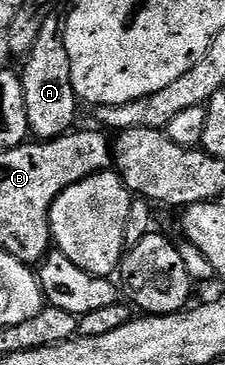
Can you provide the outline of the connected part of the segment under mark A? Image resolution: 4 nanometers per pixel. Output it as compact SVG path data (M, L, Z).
M53 29L42 31L40 37L36 39L36 45L32 45L30 52L25 55L23 63L26 64L20 68L20 74L24 85L24 109L28 109L28 125L30 126L31 136L35 140L45 141L67 134L77 124L74 122L78 119L80 100L72 89L72 73L68 61L68 49L64 45L62 31L58 29L56 31L53 31Z

